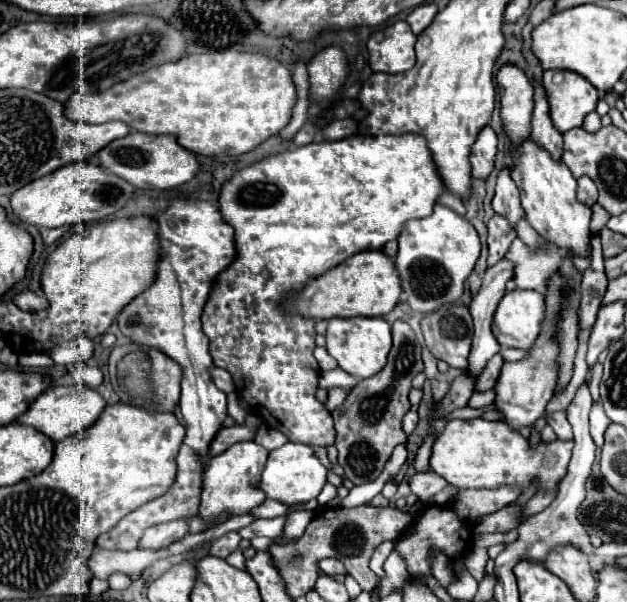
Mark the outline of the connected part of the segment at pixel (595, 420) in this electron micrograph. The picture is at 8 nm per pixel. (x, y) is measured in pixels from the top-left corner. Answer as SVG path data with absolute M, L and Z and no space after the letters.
M601 401L593 403L593 409L589 413L589 425L591 425L591 437L593 437L595 445L601 447L603 445L603 433L611 425L611 419L605 415L605 409L603 409Z

